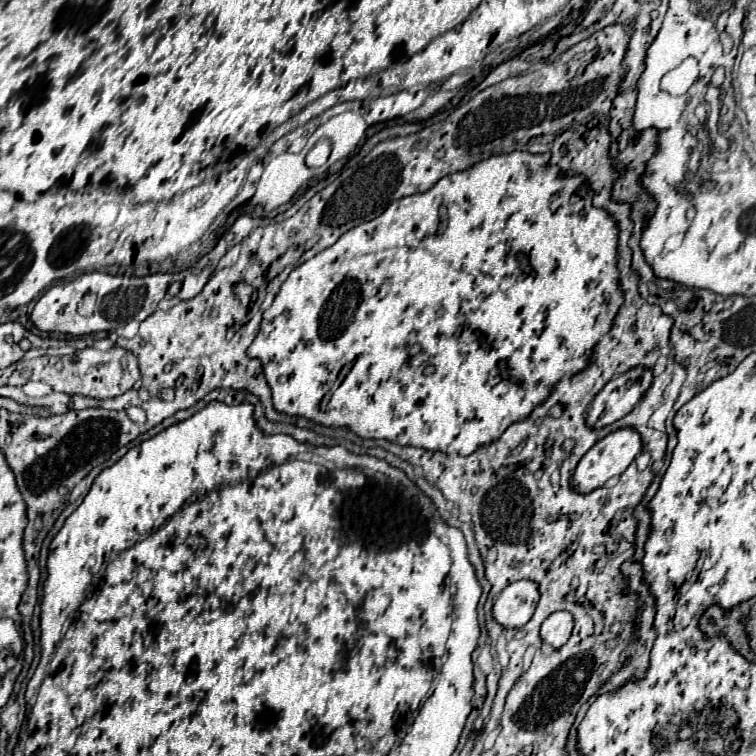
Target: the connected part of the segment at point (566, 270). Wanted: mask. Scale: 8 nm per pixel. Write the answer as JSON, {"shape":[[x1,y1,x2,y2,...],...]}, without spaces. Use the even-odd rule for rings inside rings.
{"shape":[[510,152,480,160,480,164,464,172,448,174,430,190,404,196,398,206,388,206,378,218,350,228,336,244,290,272,272,306,264,310,260,332,246,350,248,356,258,358,264,366,274,408,324,426,346,426,360,438,384,438,402,446,438,450,448,456,468,456,480,446,496,442,510,424,528,418,532,408,548,398,556,380,572,376,572,372,582,372,588,366,592,348,596,348,604,332,610,332,612,320,616,312,620,312,620,304,624,304,624,292,618,280,620,274,616,272,616,220,608,210,592,206,592,198,594,192,588,188,588,180,584,180,584,176,564,176,560,168,552,168,552,164,548,164,548,152,544,152,544,156],[428,364,434,366,434,374,424,376]]}

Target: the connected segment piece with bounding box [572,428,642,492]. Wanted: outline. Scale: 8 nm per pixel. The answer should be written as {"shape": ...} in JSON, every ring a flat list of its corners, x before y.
{"shape":[[620,428,610,432,606,438,598,440,586,454,584,458,578,462,576,470,574,470,574,478,572,484,578,492,592,492,600,486,606,484,608,478,612,476,620,476,634,460,636,456,642,452,642,438,634,428]]}

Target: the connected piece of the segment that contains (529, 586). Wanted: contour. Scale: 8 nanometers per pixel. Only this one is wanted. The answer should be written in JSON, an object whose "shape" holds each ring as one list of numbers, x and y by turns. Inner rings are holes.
{"shape":[[512,582,508,588,504,588,504,592,498,594,494,602,494,620,504,628,522,628,532,618,538,598,540,592,536,588,536,582]]}

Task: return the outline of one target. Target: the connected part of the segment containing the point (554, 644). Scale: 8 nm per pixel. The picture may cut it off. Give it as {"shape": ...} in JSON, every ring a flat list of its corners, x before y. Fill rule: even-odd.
{"shape":[[554,612,548,616,540,626,540,640,548,644,552,650,562,648,568,642,568,636,572,634,574,620,570,612]]}

